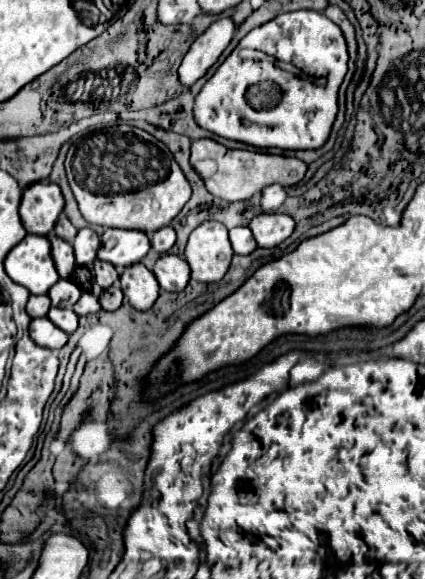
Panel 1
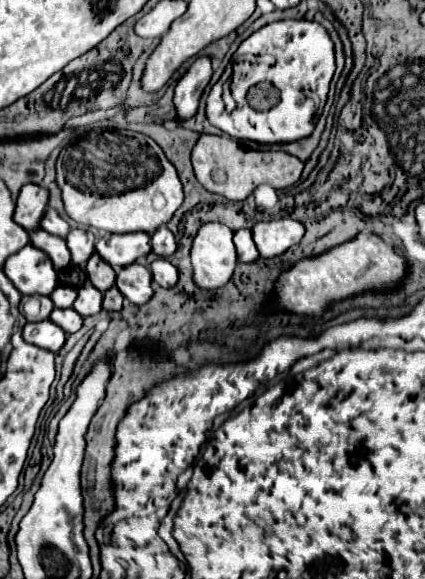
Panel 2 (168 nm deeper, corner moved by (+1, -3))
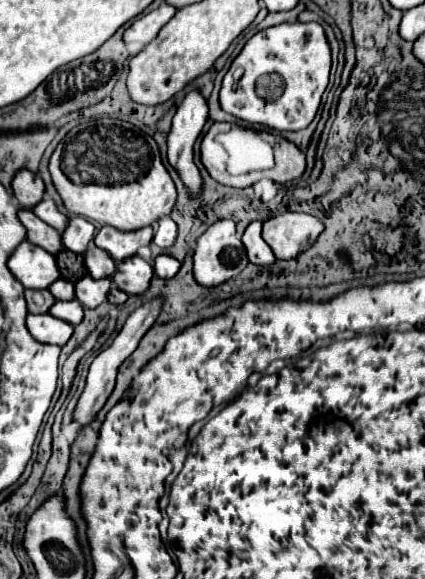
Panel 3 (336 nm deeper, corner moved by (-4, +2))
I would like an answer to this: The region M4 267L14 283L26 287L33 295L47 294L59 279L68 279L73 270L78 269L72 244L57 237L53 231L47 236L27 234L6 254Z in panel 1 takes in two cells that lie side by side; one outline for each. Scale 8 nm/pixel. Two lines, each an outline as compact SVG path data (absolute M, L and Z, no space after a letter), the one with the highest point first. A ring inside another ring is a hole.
M50 231L47 238L50 241L51 255L55 263L56 271L60 274L60 278L68 279L73 270L78 269L72 244L57 237L53 231Z
M27 234L6 254L4 267L14 283L26 287L33 295L47 294L61 279L47 236Z

